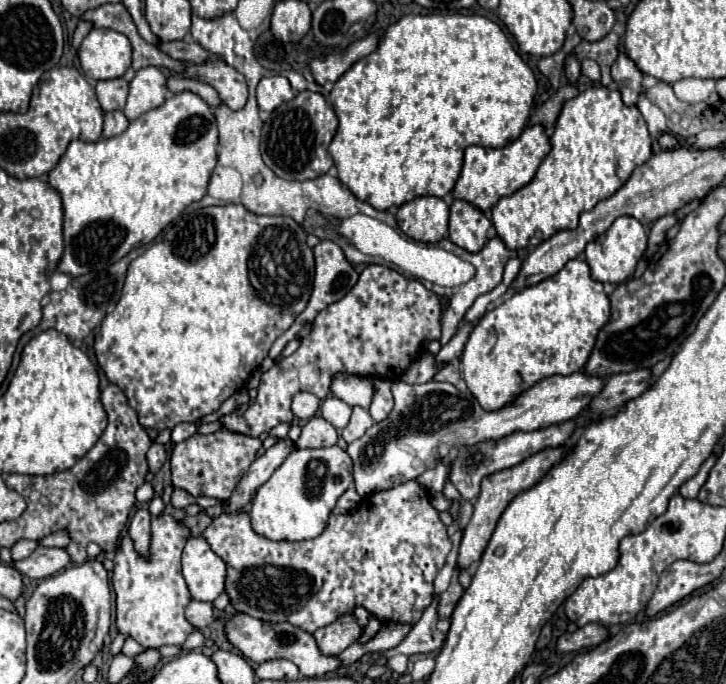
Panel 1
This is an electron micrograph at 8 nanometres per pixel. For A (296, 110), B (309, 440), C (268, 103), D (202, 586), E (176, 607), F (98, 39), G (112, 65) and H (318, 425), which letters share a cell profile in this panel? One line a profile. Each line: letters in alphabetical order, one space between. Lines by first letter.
A
B H
C
D
E
F G

